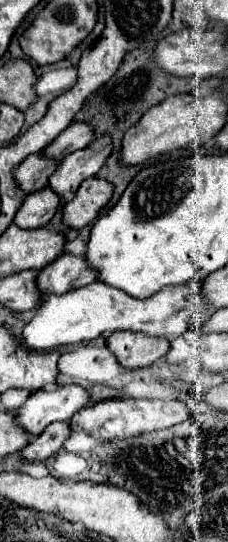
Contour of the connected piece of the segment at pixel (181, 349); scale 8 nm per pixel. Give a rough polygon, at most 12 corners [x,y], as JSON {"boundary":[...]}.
{"boundary":[[183,336],[170,343],[168,363],[180,363],[189,347]]}

